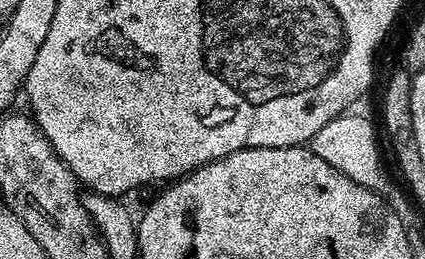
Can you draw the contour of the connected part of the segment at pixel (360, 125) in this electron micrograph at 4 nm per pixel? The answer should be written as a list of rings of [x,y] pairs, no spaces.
[[[345,112],[342,116],[334,117],[328,123],[324,123],[324,127],[316,131],[316,135],[308,142],[308,145],[316,155],[320,155],[320,159],[324,159],[324,163],[348,175],[348,179],[380,194],[387,202],[395,203],[394,201],[401,199],[402,193],[390,182],[390,177],[386,174],[385,167],[382,166],[382,153],[378,150],[379,130],[376,125],[376,130],[374,130],[374,125],[375,122],[371,119]]]

